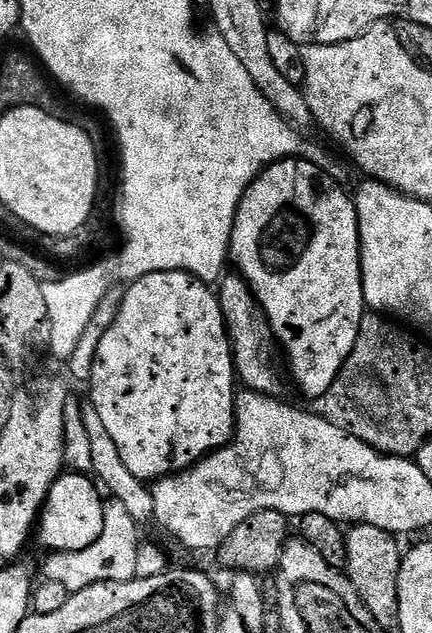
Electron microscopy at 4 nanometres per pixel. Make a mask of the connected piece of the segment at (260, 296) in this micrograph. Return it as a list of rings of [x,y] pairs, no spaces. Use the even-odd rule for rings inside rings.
[[[296,157],[294,159],[282,159],[267,167],[249,185],[244,193],[239,208],[235,214],[235,228],[231,230],[231,250],[229,252],[230,262],[235,263],[234,270],[242,275],[243,279],[251,286],[251,292],[255,294],[257,302],[263,306],[271,331],[275,334],[278,346],[287,350],[287,363],[291,366],[289,379],[296,383],[309,398],[315,401],[322,400],[323,394],[333,385],[337,373],[345,365],[349,353],[353,353],[353,345],[357,341],[359,326],[365,314],[363,302],[363,261],[359,250],[359,218],[355,212],[355,201],[350,194],[339,188],[340,184],[332,179],[330,174],[320,164],[311,162],[310,159]]]

